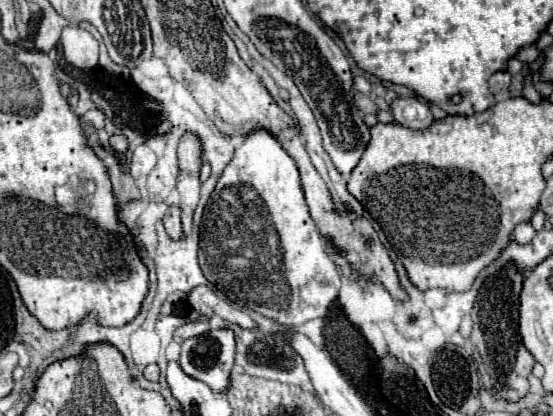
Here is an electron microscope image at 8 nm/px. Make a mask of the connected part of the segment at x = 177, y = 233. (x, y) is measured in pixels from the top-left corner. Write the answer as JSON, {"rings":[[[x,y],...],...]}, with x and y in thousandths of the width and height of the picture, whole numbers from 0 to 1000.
{"rings":[[[309,493],[295,522],[298,550],[306,560],[309,575],[327,575],[331,570],[331,550],[327,550],[327,502],[324,493]]]}

